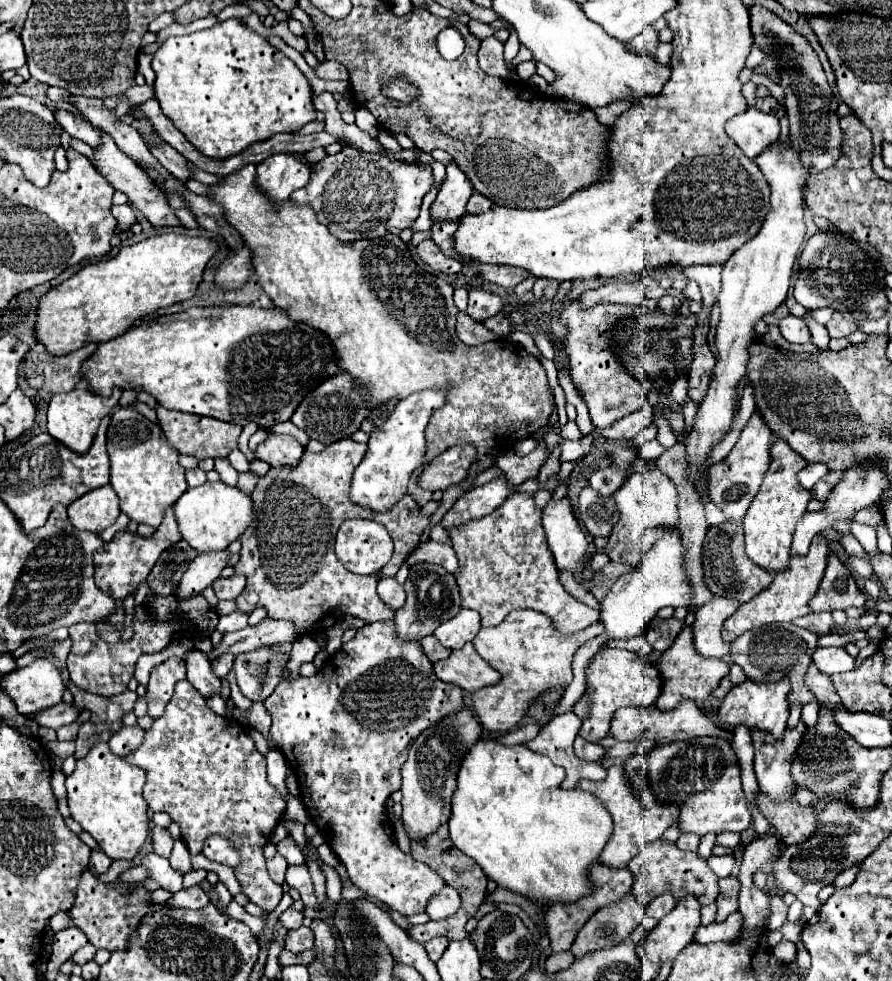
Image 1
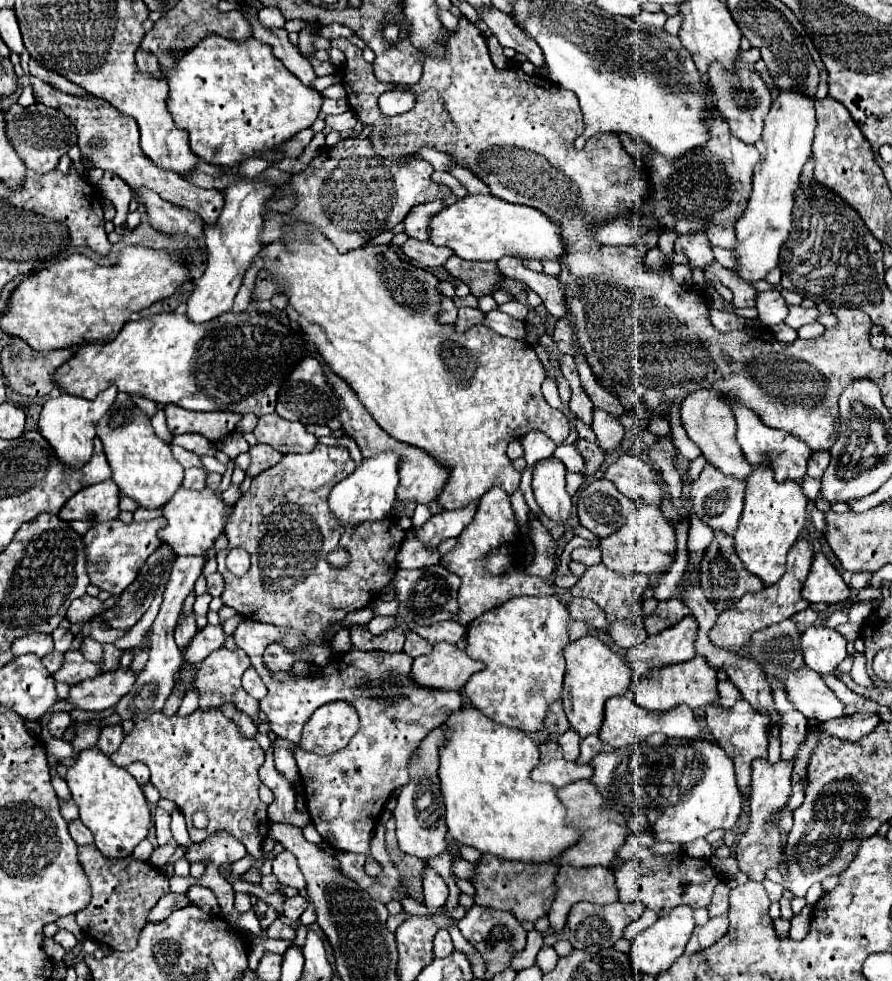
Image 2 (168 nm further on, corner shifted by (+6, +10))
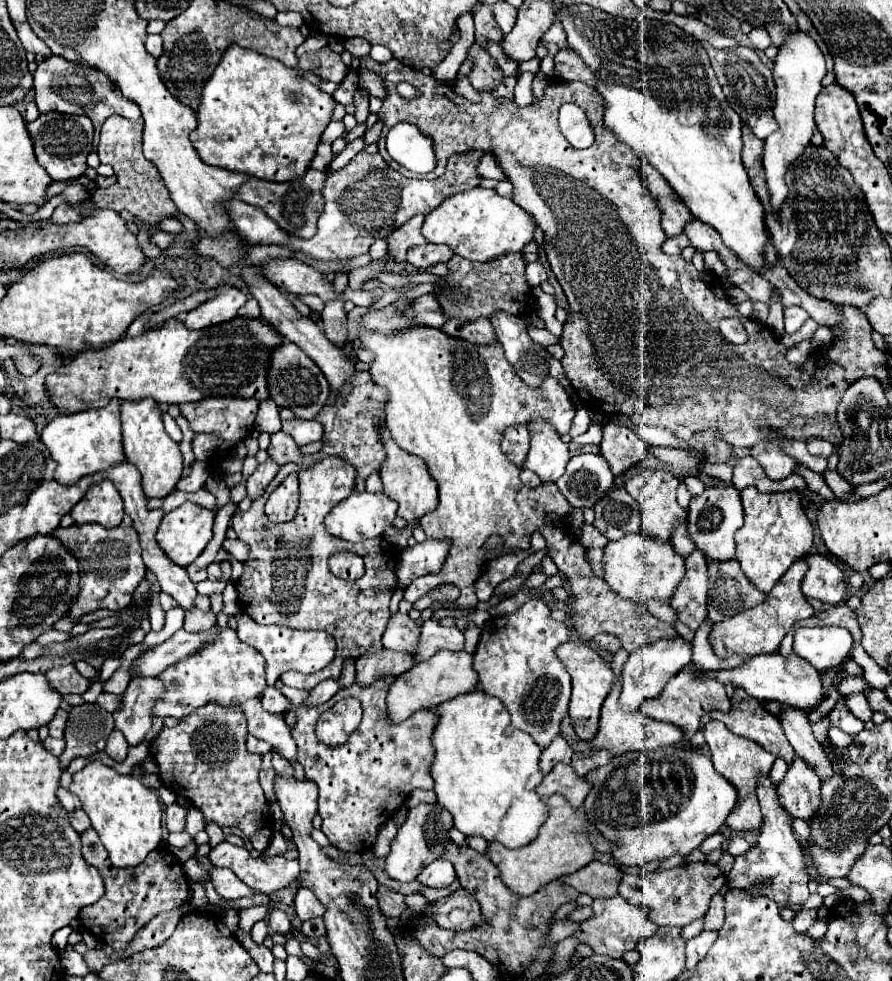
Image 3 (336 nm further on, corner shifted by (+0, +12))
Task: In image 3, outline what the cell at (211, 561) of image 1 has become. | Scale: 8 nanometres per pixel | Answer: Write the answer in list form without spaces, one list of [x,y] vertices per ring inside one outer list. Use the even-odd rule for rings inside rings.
[[[158,678],[130,680],[128,690],[124,692],[124,704],[114,712],[116,730],[120,730],[130,746],[136,746],[144,740],[146,732],[152,726],[152,700],[164,692],[164,686]]]

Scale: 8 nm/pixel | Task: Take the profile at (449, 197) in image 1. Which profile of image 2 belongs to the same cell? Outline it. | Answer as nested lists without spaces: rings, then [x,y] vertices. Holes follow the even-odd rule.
[[[450,194],[442,200],[434,200],[430,204],[418,204],[408,212],[408,218],[404,220],[404,230],[408,232],[408,236],[418,238],[418,240],[428,240],[428,224],[430,220],[448,204],[454,204],[458,200],[456,194]]]

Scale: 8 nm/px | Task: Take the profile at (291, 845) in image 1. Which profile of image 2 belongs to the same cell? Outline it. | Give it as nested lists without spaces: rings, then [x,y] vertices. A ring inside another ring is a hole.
[[[272,746],[266,750],[265,761],[262,768],[260,768],[260,780],[262,780],[264,786],[268,786],[274,792],[274,798],[276,798],[268,806],[270,822],[280,822],[280,824],[288,824],[288,826],[304,826],[310,820],[308,814],[302,814],[302,812],[296,810],[296,792],[294,792],[294,788],[274,768]]]

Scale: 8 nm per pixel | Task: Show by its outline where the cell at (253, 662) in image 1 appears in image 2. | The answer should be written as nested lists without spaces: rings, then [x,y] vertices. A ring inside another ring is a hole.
[[[250,666],[250,668],[244,672],[244,676],[242,676],[242,688],[244,688],[252,698],[256,698],[256,700],[260,700],[260,698],[266,696],[266,686],[264,686],[264,682],[262,682],[262,678],[260,678],[260,674],[256,672],[254,666]]]

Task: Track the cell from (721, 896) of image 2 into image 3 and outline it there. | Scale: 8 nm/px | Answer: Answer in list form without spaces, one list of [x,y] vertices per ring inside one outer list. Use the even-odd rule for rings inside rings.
[[[720,894],[712,896],[710,910],[704,916],[704,930],[718,930],[724,924],[724,898]]]

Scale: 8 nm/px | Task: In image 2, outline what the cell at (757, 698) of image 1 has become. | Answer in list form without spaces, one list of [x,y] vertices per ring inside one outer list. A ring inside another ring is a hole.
[[[746,698],[738,700],[732,708],[722,708],[722,706],[706,706],[706,722],[712,730],[712,740],[720,742],[720,746],[728,752],[728,756],[734,762],[734,772],[738,786],[744,794],[750,792],[750,762],[754,758],[766,758],[768,756],[768,736],[770,730],[774,728],[774,722],[768,714],[762,714],[750,706]]]

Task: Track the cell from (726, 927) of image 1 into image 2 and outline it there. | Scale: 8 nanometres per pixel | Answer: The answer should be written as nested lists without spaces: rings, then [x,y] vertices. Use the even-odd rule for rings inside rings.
[[[722,914],[722,916],[710,918],[704,926],[696,926],[690,940],[688,940],[688,944],[686,944],[686,954],[694,954],[694,952],[704,950],[710,944],[714,944],[722,934],[726,934],[728,922],[730,922],[728,916]]]

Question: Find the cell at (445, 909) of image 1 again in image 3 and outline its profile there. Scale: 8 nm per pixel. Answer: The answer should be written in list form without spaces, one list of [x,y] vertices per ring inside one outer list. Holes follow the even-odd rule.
[[[434,860],[418,874],[416,880],[430,888],[446,888],[456,880],[456,874],[452,864],[448,864],[446,860]]]

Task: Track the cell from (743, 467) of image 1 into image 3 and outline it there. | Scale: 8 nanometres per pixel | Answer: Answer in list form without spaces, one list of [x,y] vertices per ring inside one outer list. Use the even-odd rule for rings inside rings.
[[[710,486],[704,494],[690,500],[688,506],[688,538],[694,542],[710,560],[732,560],[734,558],[734,532],[742,526],[744,514],[740,504],[740,492],[734,486]]]

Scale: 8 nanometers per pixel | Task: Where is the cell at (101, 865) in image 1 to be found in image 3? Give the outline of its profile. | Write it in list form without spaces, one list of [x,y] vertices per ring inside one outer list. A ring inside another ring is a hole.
[[[74,810],[74,812],[68,812],[68,818],[70,818],[70,824],[72,824],[72,828],[76,830],[76,832],[84,832],[84,830],[88,830],[90,828],[90,818],[86,816],[86,812],[84,810]]]

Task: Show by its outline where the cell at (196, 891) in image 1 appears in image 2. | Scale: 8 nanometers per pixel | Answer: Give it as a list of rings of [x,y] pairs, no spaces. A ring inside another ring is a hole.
[[[168,892],[168,894],[164,894],[164,896],[158,900],[158,904],[150,910],[148,922],[158,922],[158,920],[162,920],[162,918],[168,918],[168,916],[172,914],[172,910],[184,908],[184,906],[188,906],[188,904],[190,904],[190,900],[188,900],[186,894]]]

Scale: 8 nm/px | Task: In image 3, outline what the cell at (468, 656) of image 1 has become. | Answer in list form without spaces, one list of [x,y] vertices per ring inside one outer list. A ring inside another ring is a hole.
[[[442,650],[436,656],[414,664],[404,676],[396,678],[390,688],[388,688],[388,696],[386,696],[386,712],[388,712],[388,720],[392,720],[394,724],[404,722],[406,718],[410,718],[414,712],[424,710],[424,708],[434,708],[442,702],[448,702],[460,694],[466,694],[470,690],[474,690],[478,684],[478,676],[472,668],[472,654],[468,652],[448,652]]]

